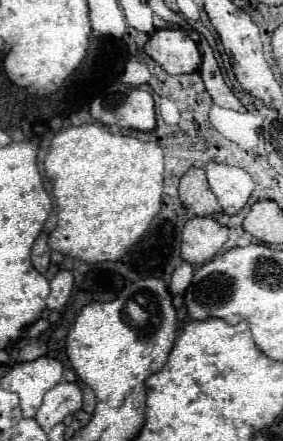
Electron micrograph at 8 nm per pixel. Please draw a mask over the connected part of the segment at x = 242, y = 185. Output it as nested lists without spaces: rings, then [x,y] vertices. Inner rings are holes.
[[[210,162],[206,166],[206,176],[208,176],[208,184],[212,192],[216,194],[224,214],[232,216],[246,206],[254,190],[254,180],[248,172],[236,166]]]

